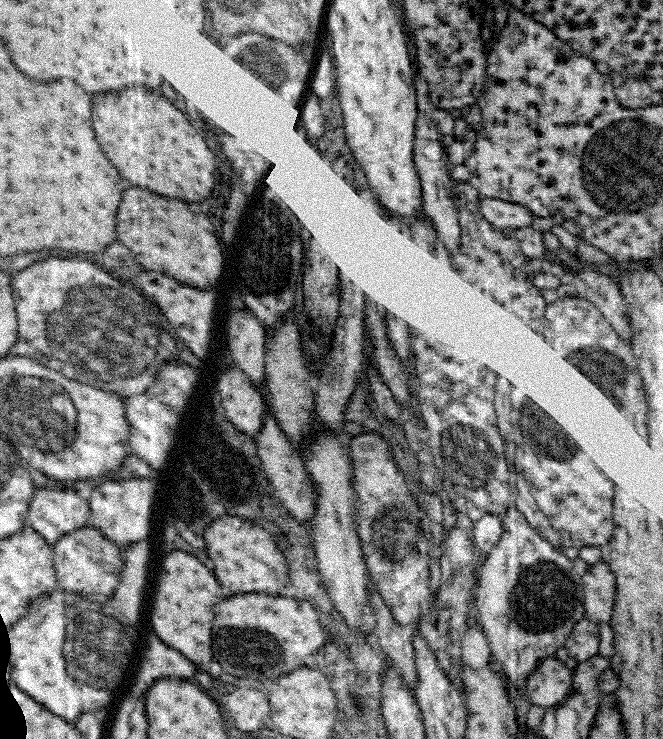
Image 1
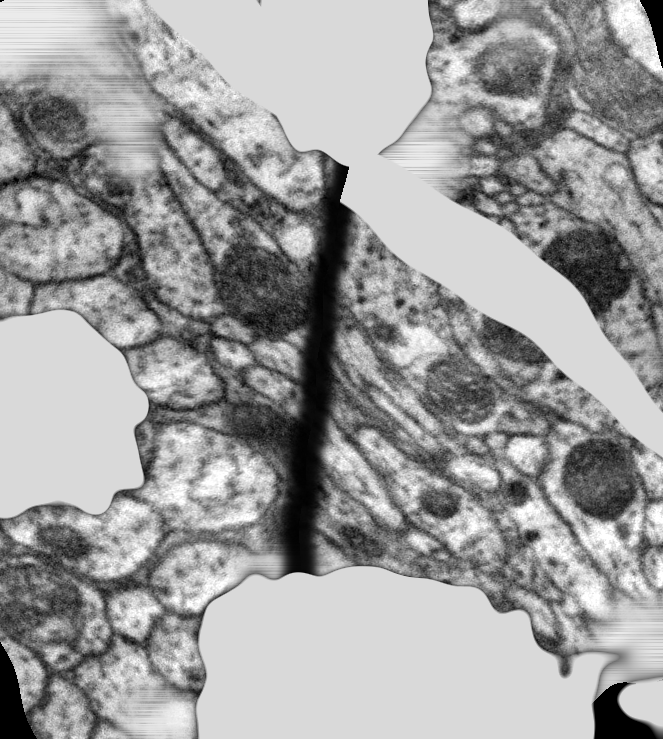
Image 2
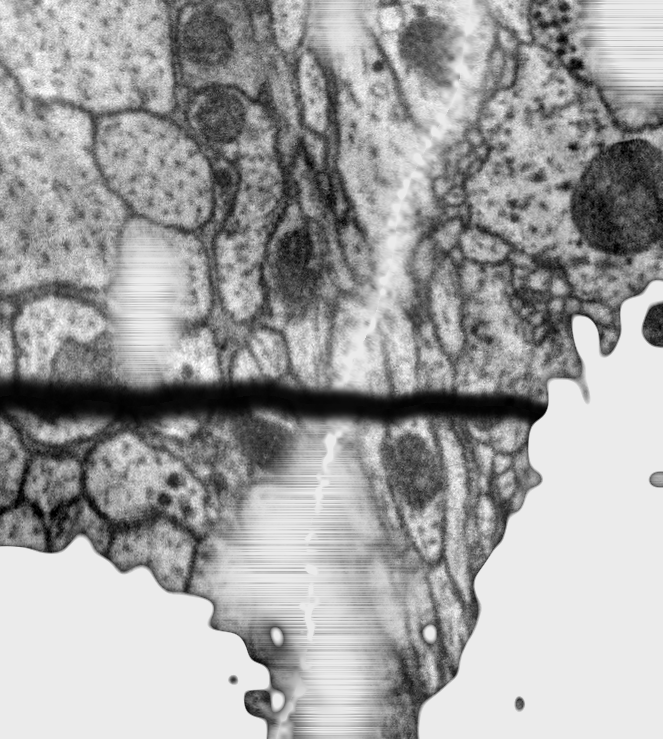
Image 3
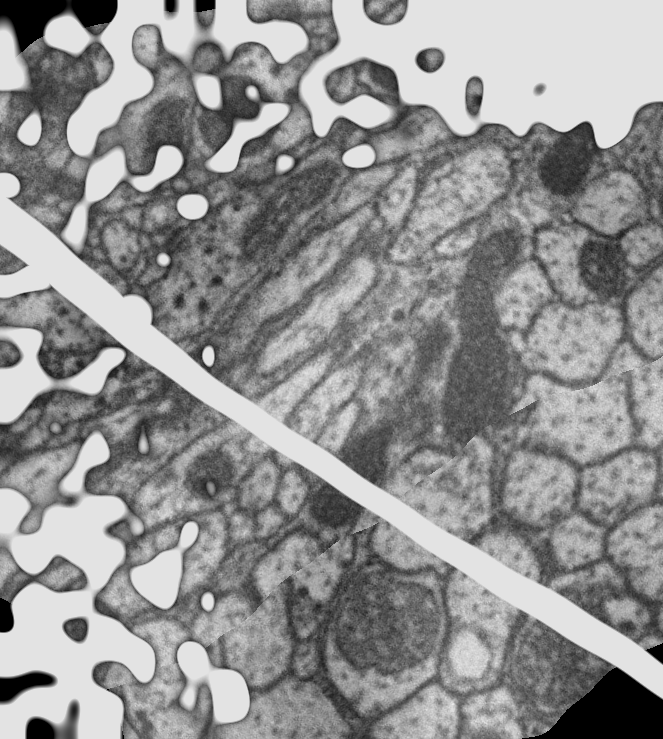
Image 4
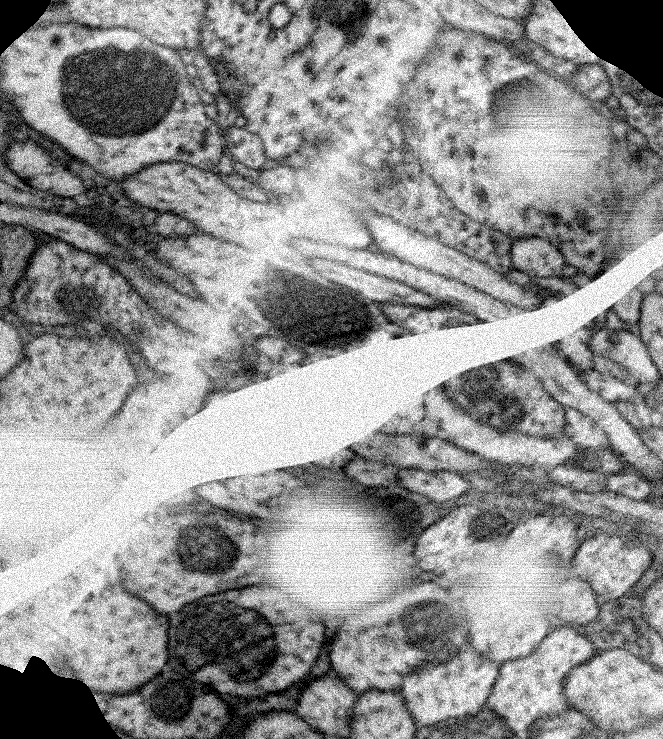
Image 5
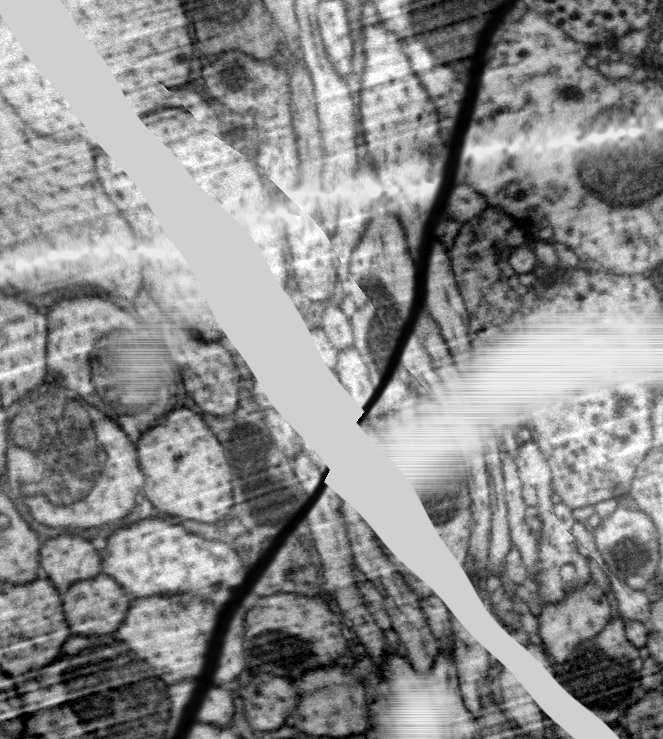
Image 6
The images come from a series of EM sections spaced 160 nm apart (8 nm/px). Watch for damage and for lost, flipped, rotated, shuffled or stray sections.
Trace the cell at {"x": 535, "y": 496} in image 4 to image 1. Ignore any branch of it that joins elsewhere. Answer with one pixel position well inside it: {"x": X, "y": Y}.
{"x": 134, "y": 510}

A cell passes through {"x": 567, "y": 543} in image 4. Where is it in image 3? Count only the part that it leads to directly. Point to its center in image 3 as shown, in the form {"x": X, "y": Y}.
{"x": 48, "y": 482}

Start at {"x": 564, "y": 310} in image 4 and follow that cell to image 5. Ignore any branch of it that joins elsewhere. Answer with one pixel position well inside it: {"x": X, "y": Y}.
{"x": 506, "y": 627}

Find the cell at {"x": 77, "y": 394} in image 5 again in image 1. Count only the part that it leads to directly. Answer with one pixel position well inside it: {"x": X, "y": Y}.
{"x": 152, "y": 144}

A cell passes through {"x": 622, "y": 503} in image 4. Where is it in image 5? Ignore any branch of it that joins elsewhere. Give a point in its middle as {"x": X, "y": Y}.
{"x": 383, "y": 724}

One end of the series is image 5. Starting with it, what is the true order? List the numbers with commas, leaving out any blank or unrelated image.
5, 6, 3, 1, 2, 4

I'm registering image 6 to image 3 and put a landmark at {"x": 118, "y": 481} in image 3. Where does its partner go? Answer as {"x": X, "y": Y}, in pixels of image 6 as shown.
{"x": 138, "y": 546}

